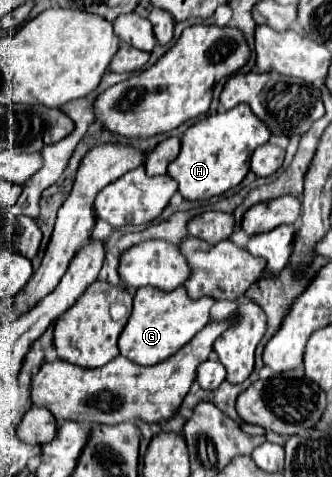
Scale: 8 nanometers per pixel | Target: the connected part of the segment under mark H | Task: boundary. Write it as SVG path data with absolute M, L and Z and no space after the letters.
M238 104L228 112L216 112L198 120L182 136L182 150L168 166L168 174L178 182L178 190L188 200L206 200L238 186L250 170L252 152L270 140L272 132L250 112L248 104Z

